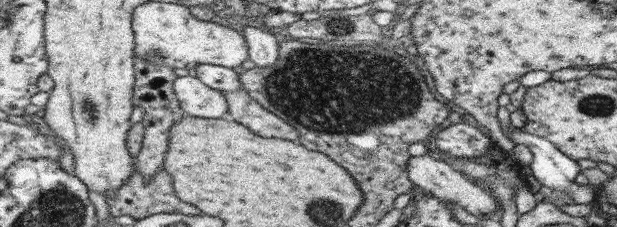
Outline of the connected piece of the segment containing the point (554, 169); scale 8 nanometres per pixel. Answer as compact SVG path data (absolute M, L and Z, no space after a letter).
M513 125L511 127L513 127L513 130L508 135L508 139L516 145L523 145L530 149L533 154L532 172L542 185L557 191L568 192L575 203L595 204L596 195L593 195L595 193L593 187L588 184L580 185L574 182L575 177L581 173L581 167L579 167L577 160L563 153L549 139L540 137L540 135L533 135L524 128L516 128Z

